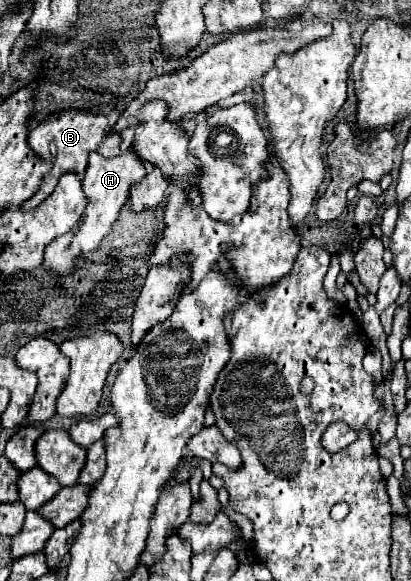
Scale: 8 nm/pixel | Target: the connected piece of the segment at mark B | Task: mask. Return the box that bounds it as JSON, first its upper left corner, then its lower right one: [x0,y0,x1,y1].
[23,109,109,211]

